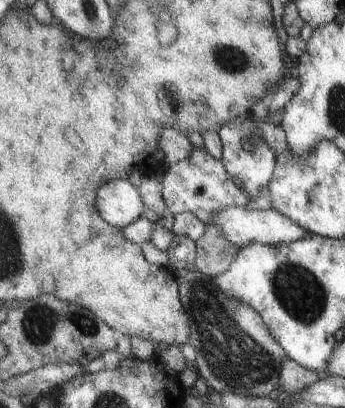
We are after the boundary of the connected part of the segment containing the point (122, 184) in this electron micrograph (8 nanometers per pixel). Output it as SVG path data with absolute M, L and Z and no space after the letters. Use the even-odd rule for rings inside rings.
M113 179L99 189L97 211L107 219L107 223L121 229L135 223L145 211L143 195L131 179Z

